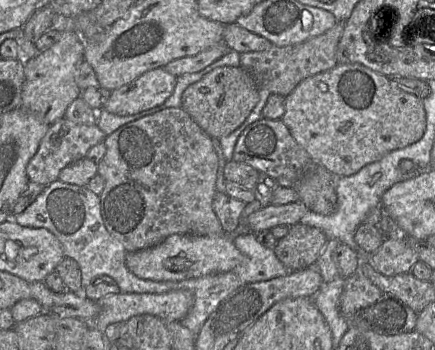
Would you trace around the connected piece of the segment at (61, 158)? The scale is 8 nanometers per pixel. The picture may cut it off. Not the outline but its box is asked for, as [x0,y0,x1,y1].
[27,117,105,185]

